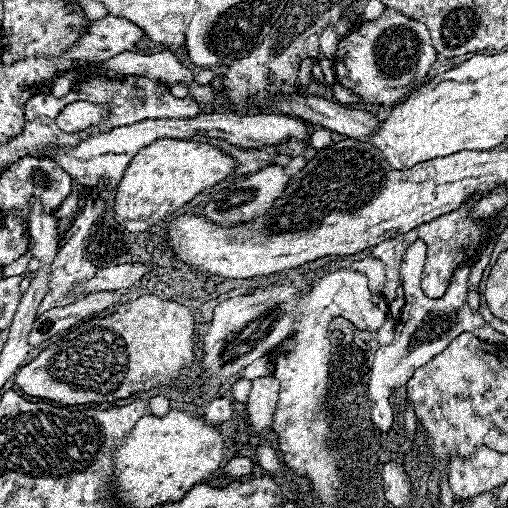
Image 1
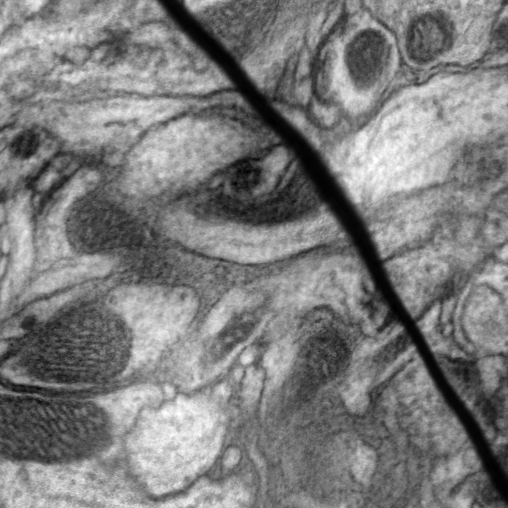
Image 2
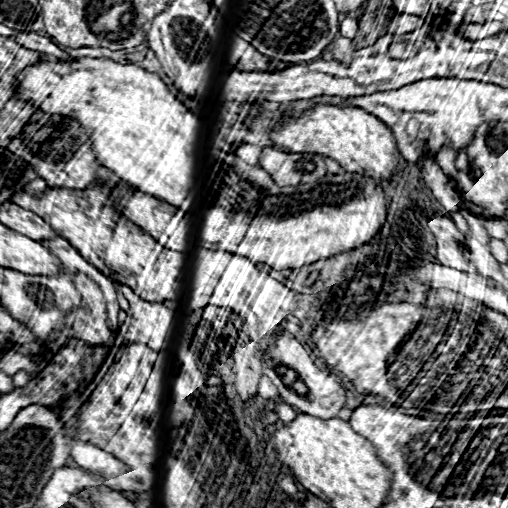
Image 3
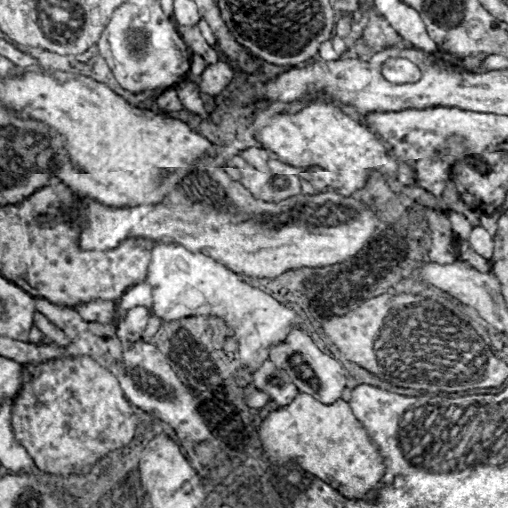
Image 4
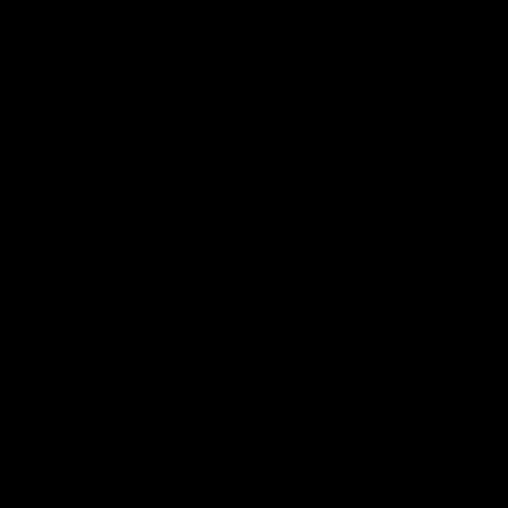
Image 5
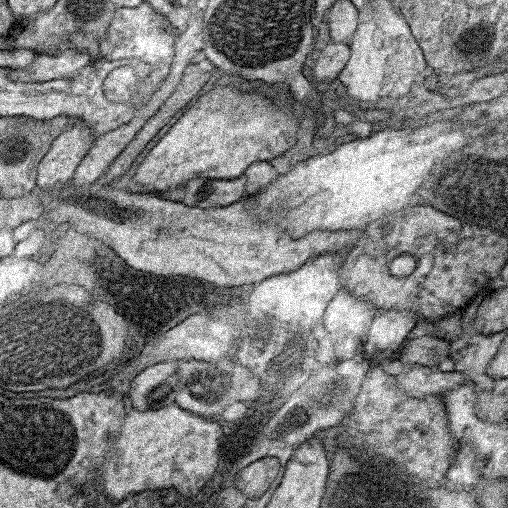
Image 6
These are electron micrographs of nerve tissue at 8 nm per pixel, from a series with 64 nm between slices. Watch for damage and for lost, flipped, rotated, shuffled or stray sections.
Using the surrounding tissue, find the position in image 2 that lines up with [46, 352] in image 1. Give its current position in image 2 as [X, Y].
[31, 346]

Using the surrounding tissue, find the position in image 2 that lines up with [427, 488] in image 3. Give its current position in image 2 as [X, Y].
[91, 454]

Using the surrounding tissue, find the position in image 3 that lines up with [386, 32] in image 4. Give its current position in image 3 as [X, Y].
[390, 14]

